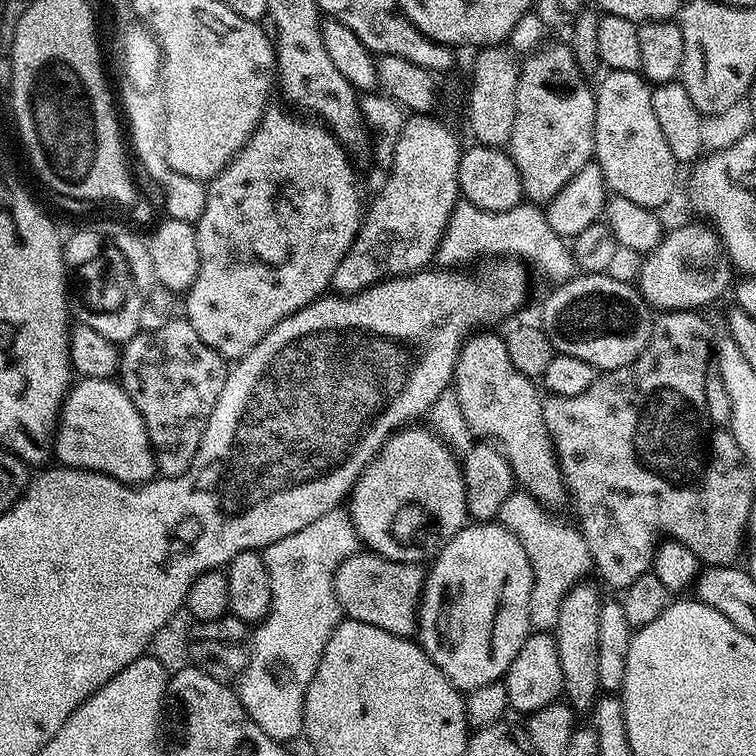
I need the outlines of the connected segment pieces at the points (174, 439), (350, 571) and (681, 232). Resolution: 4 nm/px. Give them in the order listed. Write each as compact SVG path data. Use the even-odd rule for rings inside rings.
M186 318L170 319L166 326L158 326L158 330L139 331L123 345L118 383L126 390L130 402L134 402L138 414L142 414L142 422L148 431L156 459L156 471L163 479L178 478L186 474L186 470L190 470L190 462L194 462L194 454L198 454L206 422L210 422L210 414L214 414L214 402L218 402L218 394L222 394L222 386L229 371L224 357L206 346L202 338L198 338L194 326L190 326Z
M357 550L346 557L334 574L332 592L347 619L378 626L395 636L411 637L418 628L420 595L425 569L408 560L389 560L371 550Z
M707 223L684 224L665 235L647 253L638 272L636 286L649 307L660 312L695 311L716 301L731 287L732 268L724 254L720 237Z

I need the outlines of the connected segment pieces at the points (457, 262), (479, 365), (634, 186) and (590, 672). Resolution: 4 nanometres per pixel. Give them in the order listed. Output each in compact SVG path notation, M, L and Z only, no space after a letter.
M467 202L457 203L450 214L450 222L440 245L436 247L435 263L440 263L437 264L440 266L468 266L481 258L525 261L551 282L571 280L578 272L576 258L565 237L550 230L550 222L544 217L544 208L531 202L521 202L516 208L505 212L487 212Z
M480 330L475 334L468 337L467 340L464 341L463 344L460 345L460 353L458 354L458 358L456 359L456 375L454 377L454 387L456 389L456 393L458 394L458 403L462 405L462 415L466 418L466 426L470 429L473 434L473 437L483 438L488 442L495 442L500 451L504 453L505 458L510 462L510 466L512 467L512 474L515 480L515 483L519 485L521 489L525 492L530 492L532 497L535 500L539 500L541 504L547 506L549 509L556 510L556 507L559 506L560 503L565 503L566 500L566 485L564 482L564 475L560 473L560 463L558 462L558 458L556 457L556 448L552 444L552 439L550 438L550 434L546 430L546 422L542 418L542 406L544 405L542 399L542 392L539 387L536 388L534 385L533 377L527 376L526 374L522 374L518 370L514 370L514 362L510 362L510 354L506 350L506 342L504 341L504 336L498 334L495 336L495 331L492 330Z
M608 70L595 85L596 133L592 150L604 182L613 196L621 196L643 208L660 210L676 188L678 161L670 154L658 126L652 101L653 85L640 72Z
M589 582L575 584L562 598L554 629L558 666L562 666L563 699L577 714L591 713L602 689L598 682L598 614L602 595Z

